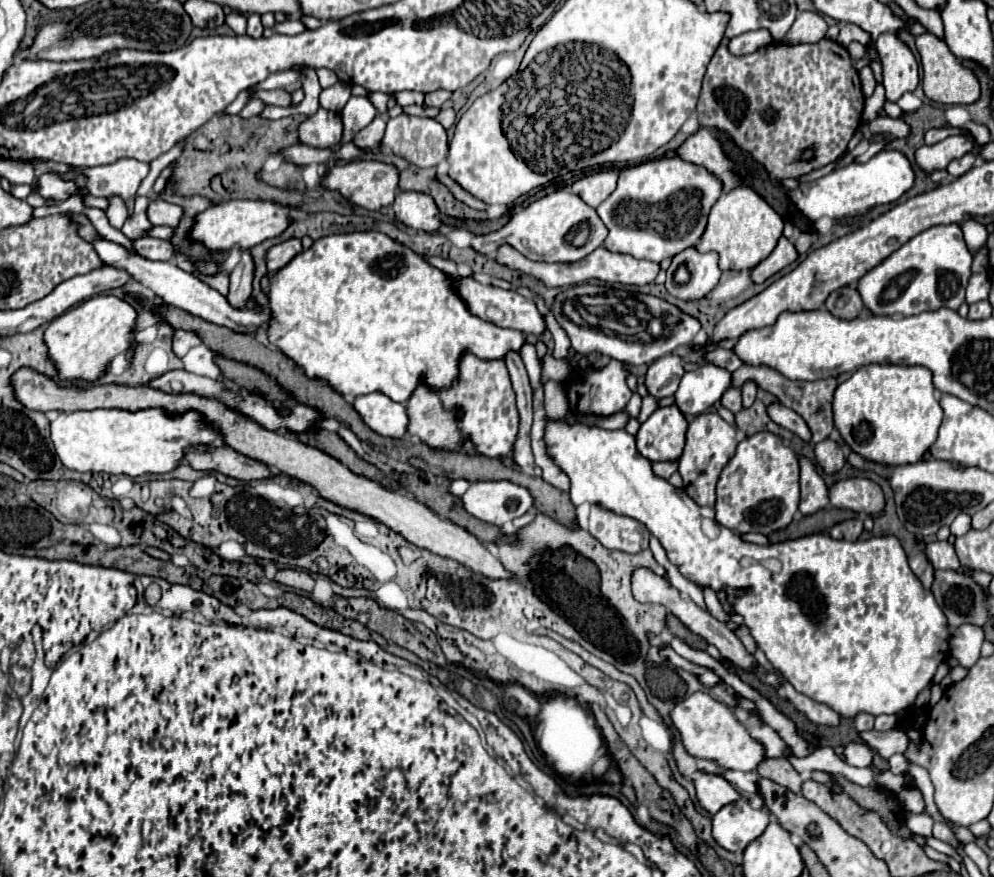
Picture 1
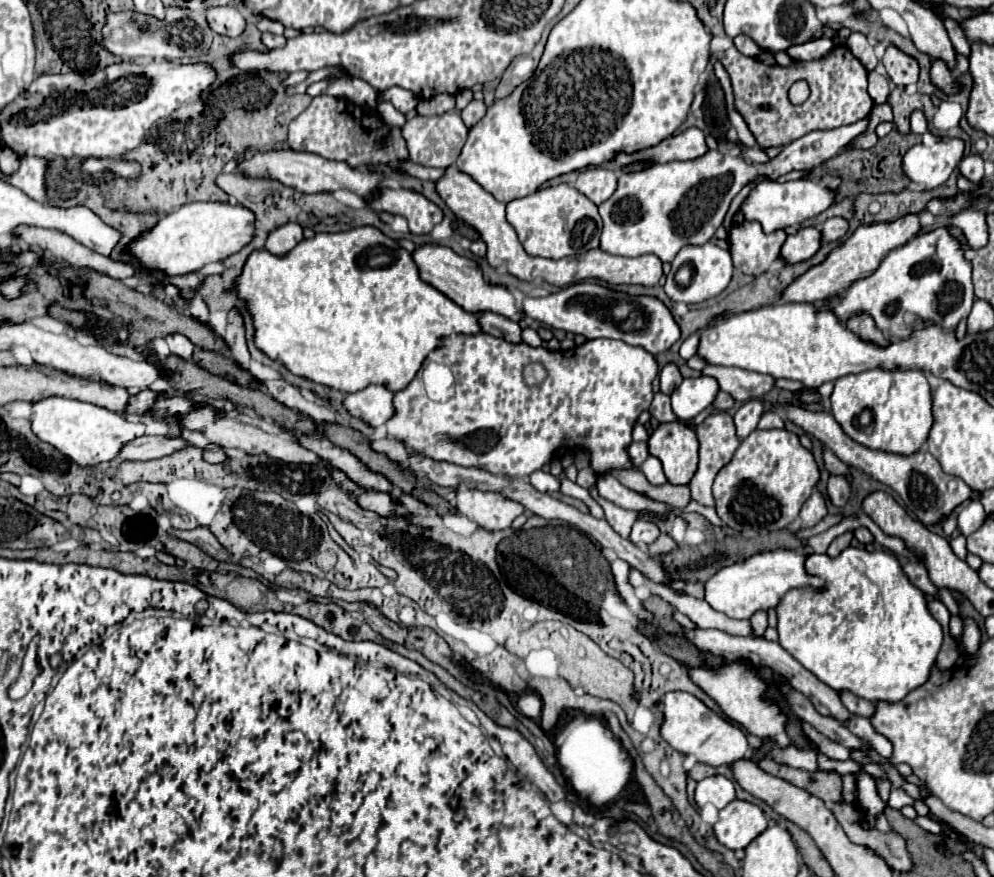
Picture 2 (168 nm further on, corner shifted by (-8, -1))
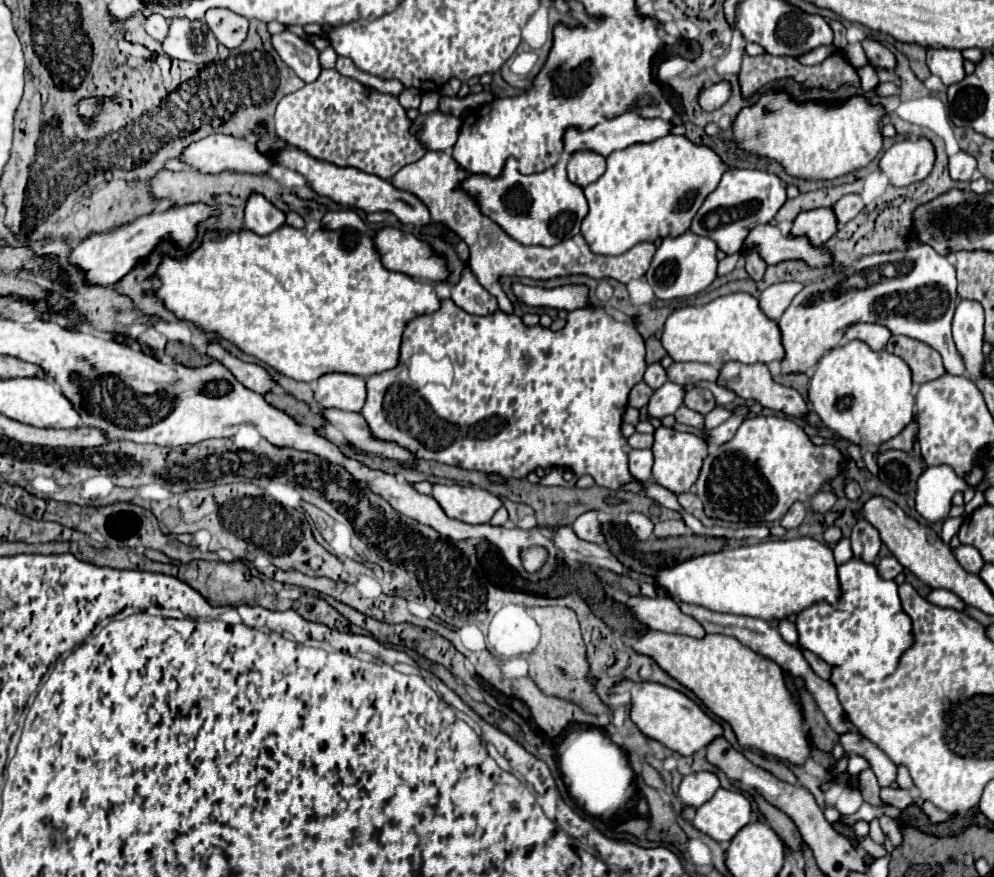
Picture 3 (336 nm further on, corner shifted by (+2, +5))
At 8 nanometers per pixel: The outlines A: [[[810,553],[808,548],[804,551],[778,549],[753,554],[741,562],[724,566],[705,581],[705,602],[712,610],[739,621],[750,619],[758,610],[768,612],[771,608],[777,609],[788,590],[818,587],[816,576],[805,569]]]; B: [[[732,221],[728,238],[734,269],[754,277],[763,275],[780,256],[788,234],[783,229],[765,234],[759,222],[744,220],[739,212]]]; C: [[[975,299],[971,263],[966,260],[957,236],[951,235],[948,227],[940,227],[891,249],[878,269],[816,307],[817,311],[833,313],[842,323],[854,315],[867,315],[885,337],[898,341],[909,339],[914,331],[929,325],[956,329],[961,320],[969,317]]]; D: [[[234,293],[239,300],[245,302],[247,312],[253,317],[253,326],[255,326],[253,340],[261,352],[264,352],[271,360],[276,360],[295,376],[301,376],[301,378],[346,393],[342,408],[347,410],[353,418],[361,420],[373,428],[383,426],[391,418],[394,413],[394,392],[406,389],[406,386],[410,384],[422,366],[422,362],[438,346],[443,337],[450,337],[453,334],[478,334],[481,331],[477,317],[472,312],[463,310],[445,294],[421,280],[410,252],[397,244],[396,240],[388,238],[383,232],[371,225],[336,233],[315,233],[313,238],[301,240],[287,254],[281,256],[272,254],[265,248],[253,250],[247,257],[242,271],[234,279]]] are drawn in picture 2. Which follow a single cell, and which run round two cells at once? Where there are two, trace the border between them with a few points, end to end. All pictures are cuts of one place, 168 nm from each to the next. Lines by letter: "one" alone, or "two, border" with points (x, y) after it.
A: one
B: one
C: one
D: two, border (393, 392), (384, 385), (369, 384), (357, 391), (346, 393)

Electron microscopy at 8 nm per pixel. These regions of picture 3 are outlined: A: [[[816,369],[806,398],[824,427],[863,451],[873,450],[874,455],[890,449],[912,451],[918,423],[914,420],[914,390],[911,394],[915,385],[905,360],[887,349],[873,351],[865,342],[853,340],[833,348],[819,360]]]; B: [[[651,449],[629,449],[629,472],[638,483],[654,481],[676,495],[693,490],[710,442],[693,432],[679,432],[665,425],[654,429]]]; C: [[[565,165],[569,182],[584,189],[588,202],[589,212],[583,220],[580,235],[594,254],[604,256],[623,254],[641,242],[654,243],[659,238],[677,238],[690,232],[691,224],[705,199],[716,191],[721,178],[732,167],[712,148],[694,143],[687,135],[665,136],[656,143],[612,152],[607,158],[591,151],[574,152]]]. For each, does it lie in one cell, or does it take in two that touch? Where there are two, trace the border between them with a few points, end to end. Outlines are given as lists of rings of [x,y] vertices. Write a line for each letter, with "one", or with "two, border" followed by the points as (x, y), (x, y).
A: two, border (914, 420), (898, 435), (885, 443), (879, 444), (873, 450)
B: two, border (649, 449), (653, 454), (651, 469), (651, 477), (653, 479)
C: two, border (606, 158), (603, 173), (584, 189)

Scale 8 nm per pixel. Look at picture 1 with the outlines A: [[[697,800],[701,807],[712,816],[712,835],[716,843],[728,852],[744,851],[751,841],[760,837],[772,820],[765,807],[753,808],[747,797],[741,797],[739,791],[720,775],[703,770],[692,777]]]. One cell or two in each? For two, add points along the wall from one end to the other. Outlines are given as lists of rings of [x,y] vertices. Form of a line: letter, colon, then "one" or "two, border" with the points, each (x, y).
A: two, border (742, 798), (725, 804), (712, 816)

